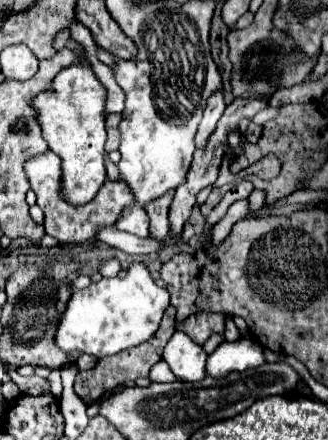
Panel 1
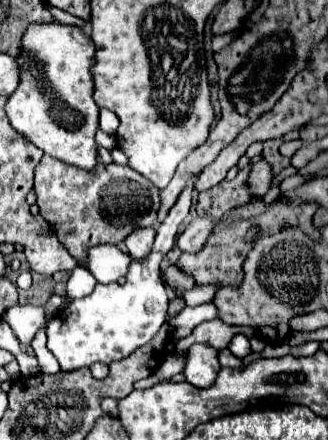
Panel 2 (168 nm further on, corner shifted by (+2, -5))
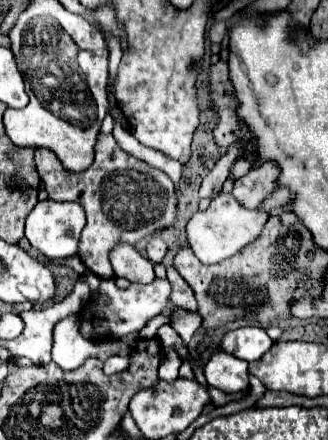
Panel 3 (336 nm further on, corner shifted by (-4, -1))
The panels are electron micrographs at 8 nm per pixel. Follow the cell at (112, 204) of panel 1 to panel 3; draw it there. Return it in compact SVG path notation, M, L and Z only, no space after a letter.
M99 133L95 147L95 162L81 174L65 170L57 156L47 148L35 150L35 162L49 200L79 202L85 208L87 224L79 240L79 258L87 270L99 278L113 278L113 268L109 264L111 246L117 242L135 244L147 234L171 226L177 202L171 178L165 172L125 154L113 136Z

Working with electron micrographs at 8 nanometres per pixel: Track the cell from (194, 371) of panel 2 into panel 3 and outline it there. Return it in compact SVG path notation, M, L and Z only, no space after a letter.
M217 350L205 364L205 378L209 386L223 392L241 392L249 386L247 362L227 354L225 350Z

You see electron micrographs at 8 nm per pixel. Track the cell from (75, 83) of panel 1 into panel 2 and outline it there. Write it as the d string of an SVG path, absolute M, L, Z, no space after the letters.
M35 22L21 36L21 46L21 54L15 58L21 70L19 86L5 104L11 126L45 154L91 170L97 164L95 132L99 128L99 106L93 100L91 74L97 62L93 40L77 26Z

